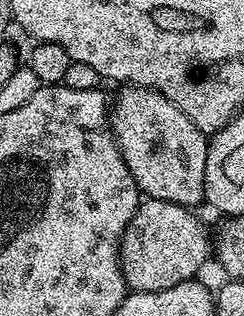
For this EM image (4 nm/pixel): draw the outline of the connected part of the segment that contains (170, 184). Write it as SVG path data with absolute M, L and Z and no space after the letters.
M128 85L119 90L117 100L109 116L111 131L121 150L122 160L129 167L129 172L142 195L148 199L173 202L195 208L206 199L204 194L205 163L208 158L208 135L197 126L183 110L178 110L173 102L159 91Z

